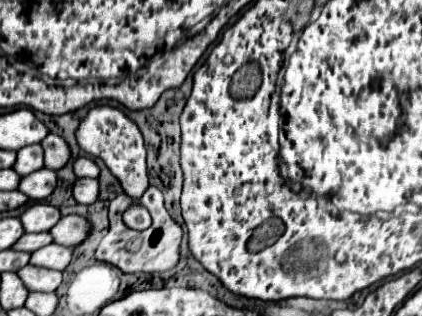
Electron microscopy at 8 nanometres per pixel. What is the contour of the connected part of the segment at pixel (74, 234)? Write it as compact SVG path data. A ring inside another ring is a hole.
M67 215L67 217L61 217L59 223L55 227L51 227L49 233L53 235L55 243L73 247L73 245L79 245L87 237L89 223L87 223L87 219L83 219L79 215Z

